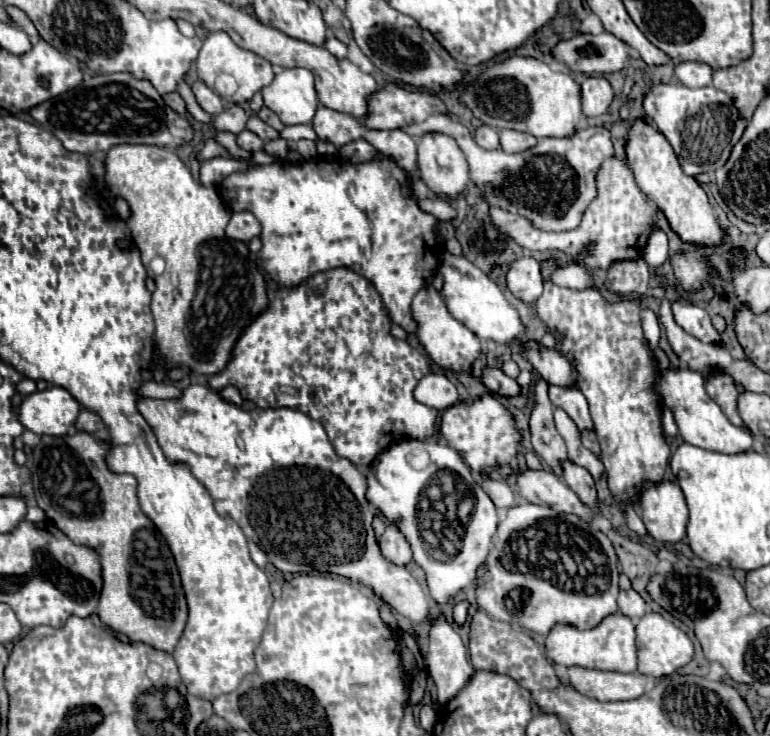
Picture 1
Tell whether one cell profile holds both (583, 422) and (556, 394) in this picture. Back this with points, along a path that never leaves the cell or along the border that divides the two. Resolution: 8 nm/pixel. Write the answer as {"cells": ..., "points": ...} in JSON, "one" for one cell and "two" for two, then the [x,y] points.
{"cells":"one","points":[[582,422]]}

